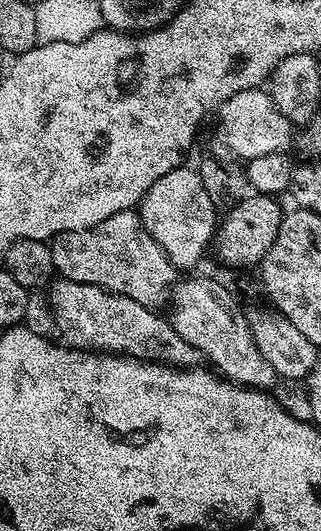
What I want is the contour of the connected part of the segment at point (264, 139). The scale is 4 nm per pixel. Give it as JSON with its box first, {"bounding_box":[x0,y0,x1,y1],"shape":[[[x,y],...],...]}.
{"bounding_box":[216,88,292,163],"shape":[[[263,88],[238,91],[238,95],[220,104],[218,116],[220,118],[216,121],[217,143],[226,156],[241,157],[241,162],[247,163],[256,157],[280,153],[292,141],[292,122],[278,111],[278,107],[272,102],[272,96]]]}

